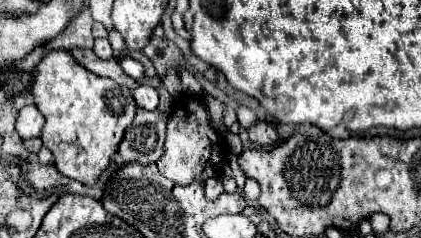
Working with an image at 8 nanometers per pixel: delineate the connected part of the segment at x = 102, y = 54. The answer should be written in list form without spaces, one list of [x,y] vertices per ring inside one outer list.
[[[96,39],[94,53],[96,53],[100,59],[112,59],[112,57],[114,57],[114,51],[112,51],[108,39]]]

